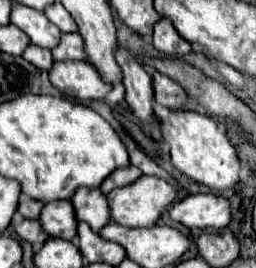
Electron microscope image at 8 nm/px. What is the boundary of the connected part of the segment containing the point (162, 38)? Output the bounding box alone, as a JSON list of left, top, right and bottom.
[153,19,191,57]

